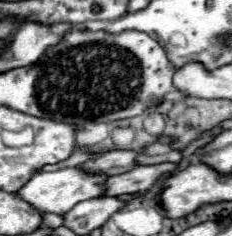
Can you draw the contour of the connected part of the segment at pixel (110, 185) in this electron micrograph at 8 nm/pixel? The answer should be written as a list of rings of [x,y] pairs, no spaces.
[[[171,162],[153,164],[153,166],[137,166],[131,172],[113,176],[107,180],[107,196],[121,196],[121,194],[135,194],[151,190],[159,178],[177,172],[179,166]]]

